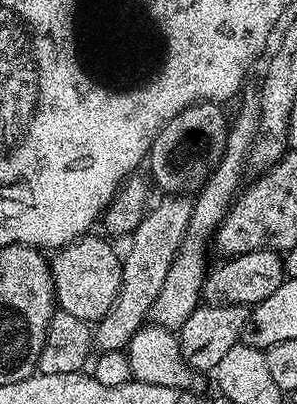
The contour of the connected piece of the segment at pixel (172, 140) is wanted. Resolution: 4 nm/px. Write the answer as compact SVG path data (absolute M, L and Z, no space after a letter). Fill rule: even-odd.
M193 103L178 115L167 119L161 132L149 147L147 156L148 174L162 187L162 192L171 195L192 196L201 190L213 172L213 166L223 157L229 132L230 116L225 116L221 103Z

